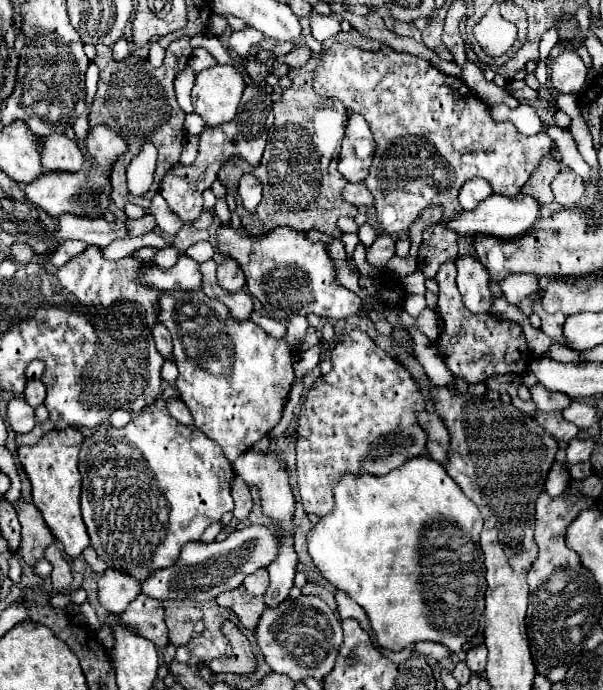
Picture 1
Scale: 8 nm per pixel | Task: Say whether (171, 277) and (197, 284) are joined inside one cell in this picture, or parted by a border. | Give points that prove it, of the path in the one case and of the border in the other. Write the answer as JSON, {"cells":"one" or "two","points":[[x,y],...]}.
{"cells":"one","points":[[184,274]]}

